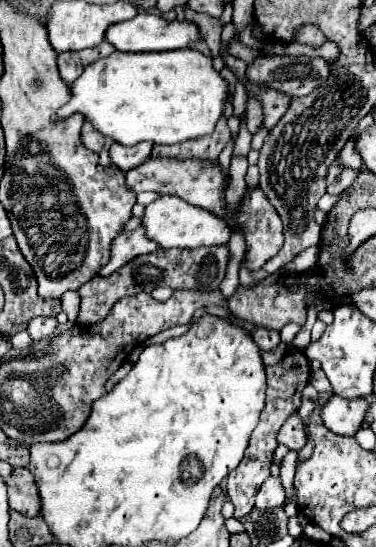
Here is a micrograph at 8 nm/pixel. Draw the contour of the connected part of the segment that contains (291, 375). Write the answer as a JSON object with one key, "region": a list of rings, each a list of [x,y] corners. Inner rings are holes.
{"region":[[[290,350],[278,364],[274,366],[266,366],[266,378],[268,378],[268,390],[266,390],[266,406],[260,414],[260,422],[252,432],[250,444],[246,448],[246,454],[240,462],[240,466],[236,470],[230,472],[228,476],[228,496],[232,500],[232,504],[236,506],[234,518],[244,518],[246,514],[252,512],[254,506],[254,498],[258,488],[262,486],[262,482],[270,476],[270,464],[274,458],[274,450],[278,448],[278,440],[276,434],[282,428],[282,424],[286,422],[286,418],[290,418],[292,414],[298,412],[300,402],[302,402],[302,390],[308,384],[310,378],[310,360],[306,358],[306,354],[302,350]]]}

